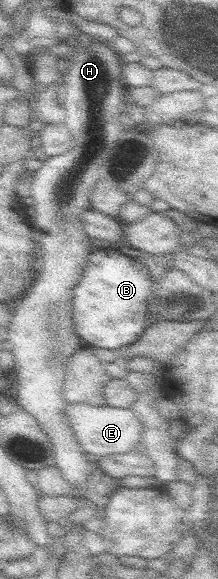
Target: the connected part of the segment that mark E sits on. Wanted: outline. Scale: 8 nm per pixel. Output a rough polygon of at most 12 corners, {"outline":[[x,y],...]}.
{"outline":[[74,403],[64,410],[89,458],[137,449],[130,408]]}

